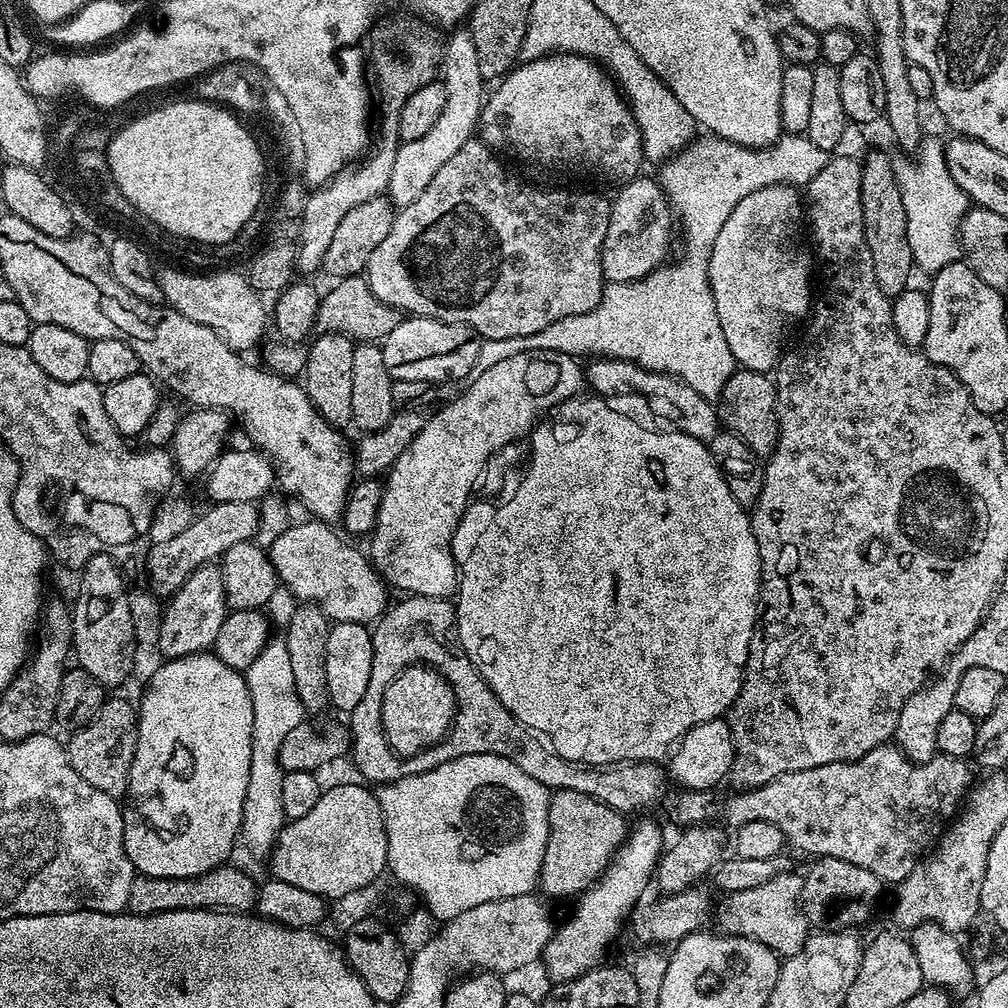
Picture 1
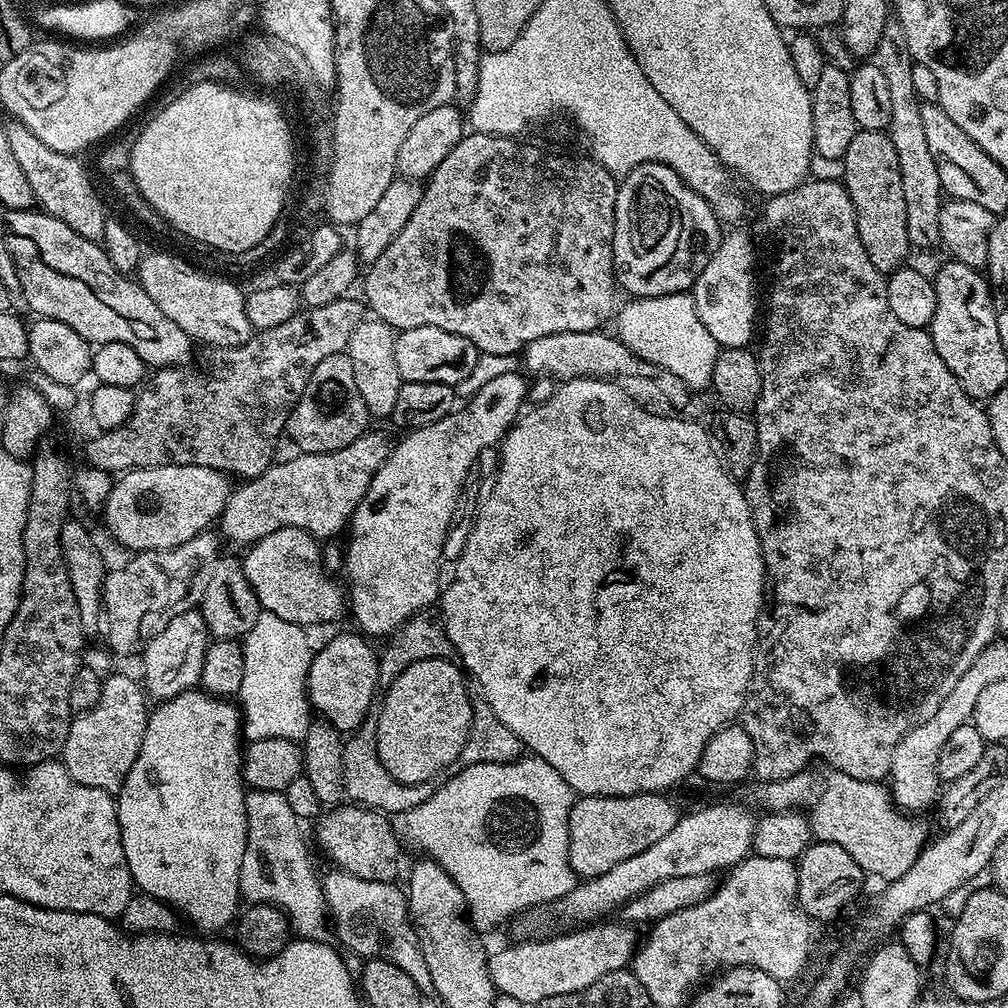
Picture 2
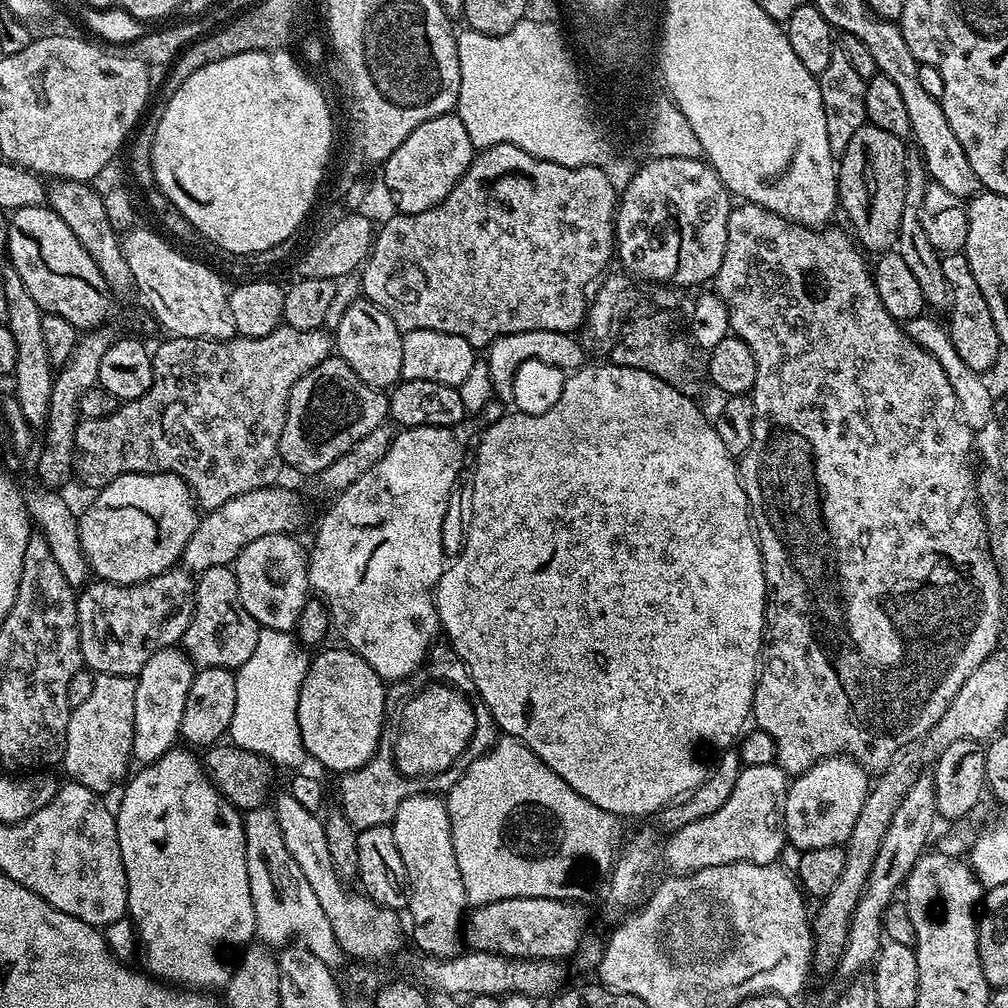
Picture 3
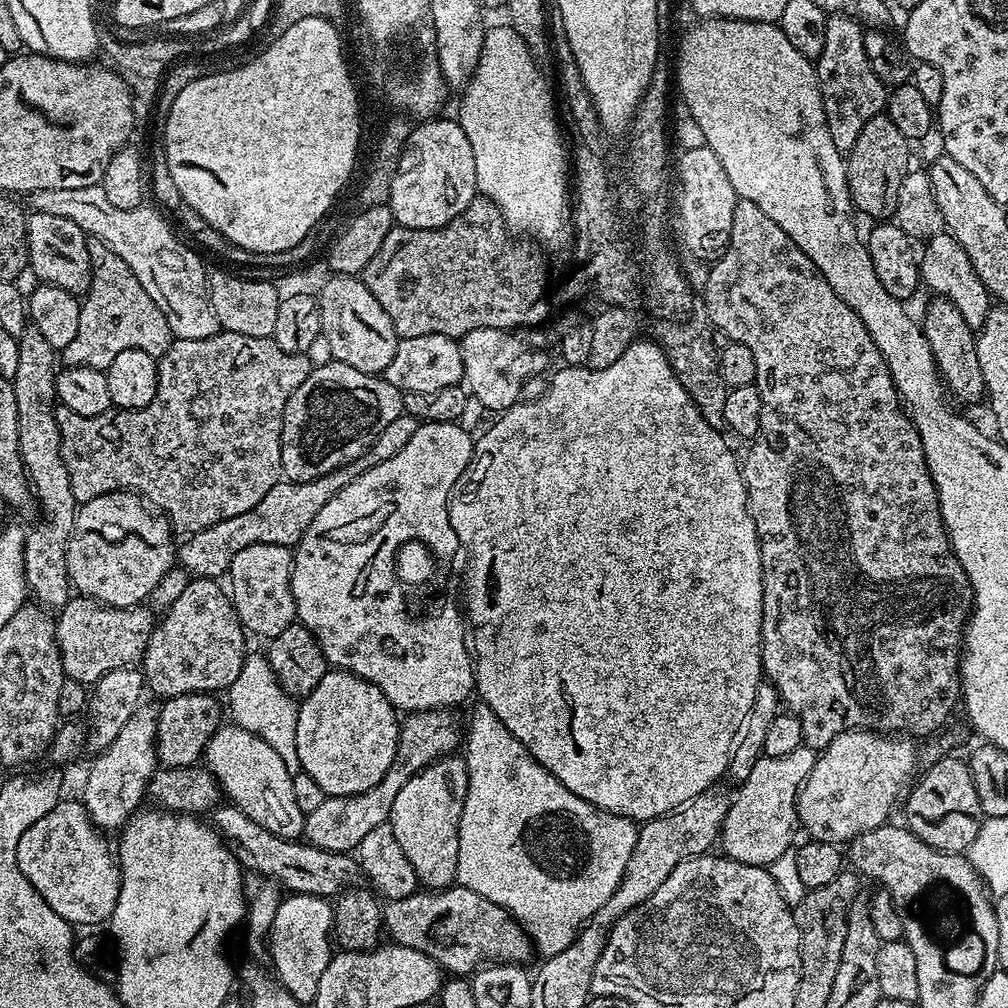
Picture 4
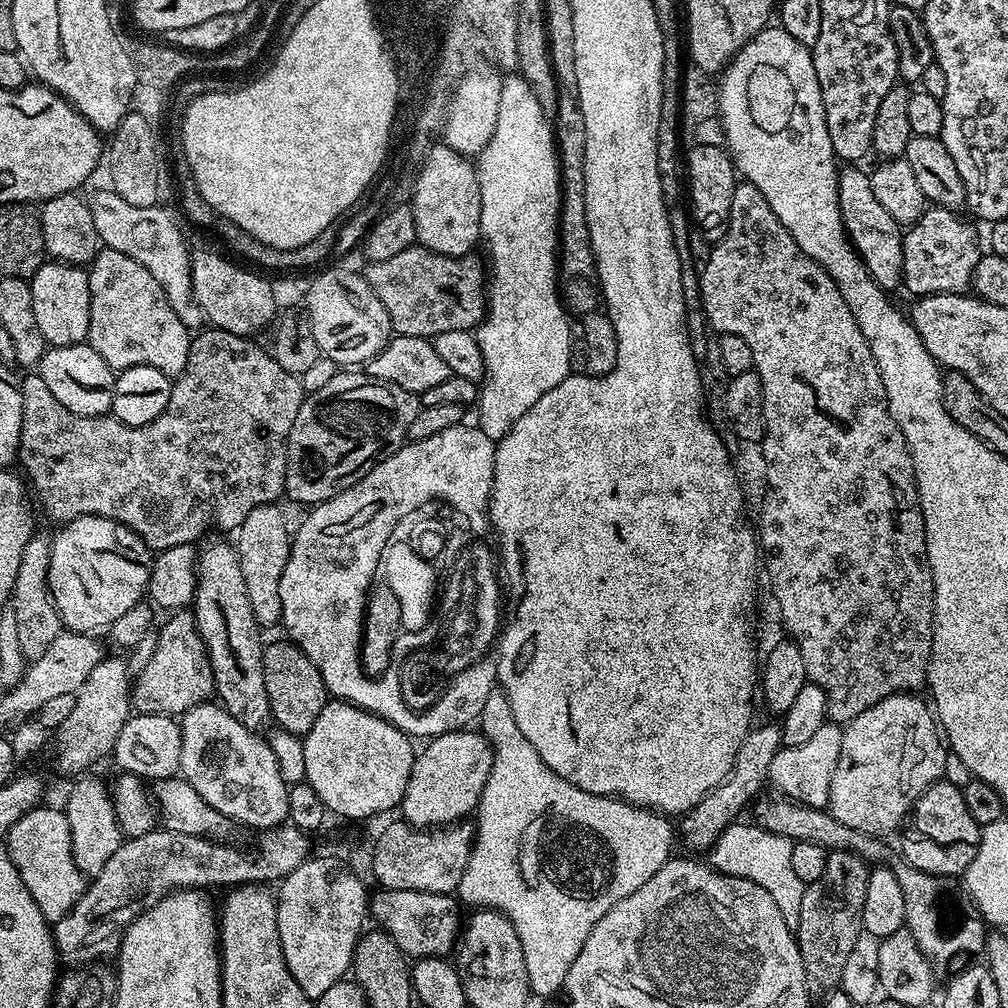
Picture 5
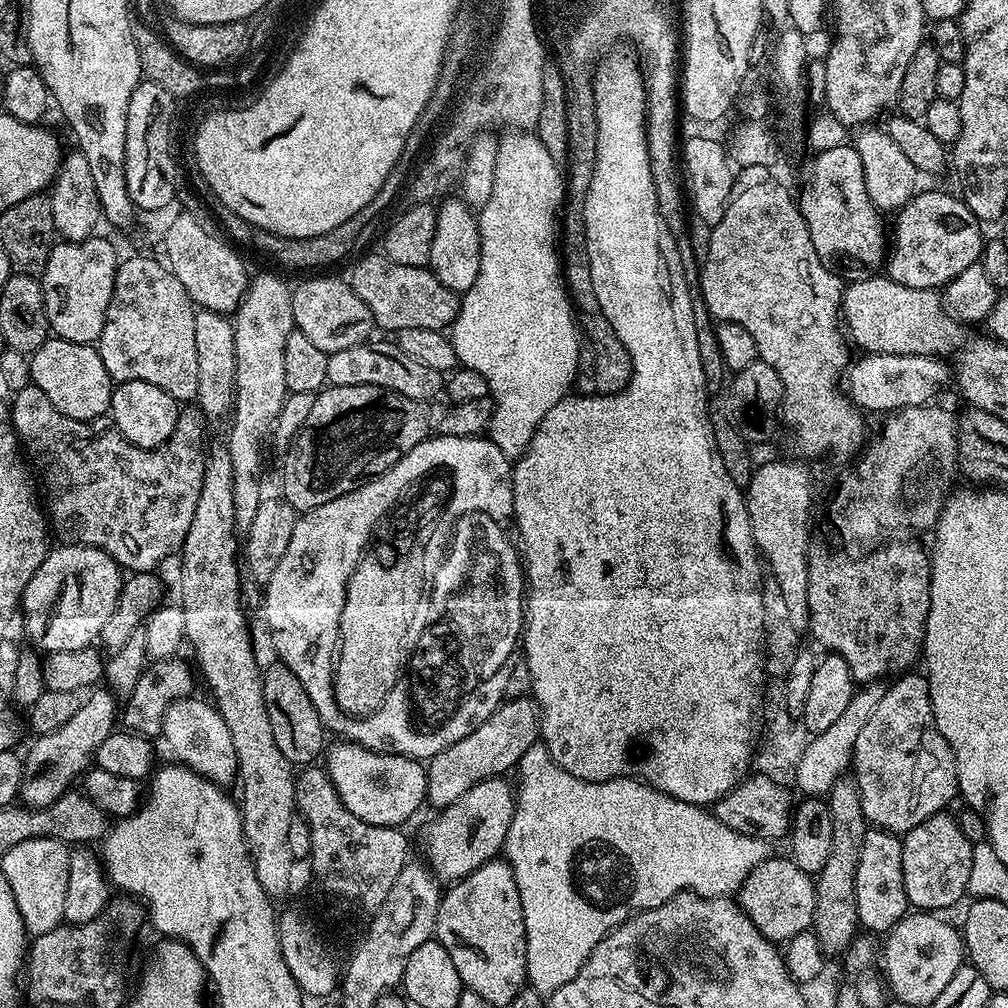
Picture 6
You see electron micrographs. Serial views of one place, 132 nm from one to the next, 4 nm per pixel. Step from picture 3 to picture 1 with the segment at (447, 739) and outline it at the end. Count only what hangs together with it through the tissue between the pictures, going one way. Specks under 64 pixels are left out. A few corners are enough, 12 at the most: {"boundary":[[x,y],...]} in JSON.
{"boundary":[[412,664],[386,686],[382,726],[401,758],[443,740],[456,695]]}

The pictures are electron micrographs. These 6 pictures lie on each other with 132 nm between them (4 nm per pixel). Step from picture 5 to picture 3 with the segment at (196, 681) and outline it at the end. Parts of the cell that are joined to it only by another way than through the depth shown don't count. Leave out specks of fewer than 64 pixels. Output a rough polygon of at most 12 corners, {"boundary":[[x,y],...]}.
{"boundary":[[229,565],[195,577],[183,651],[197,669],[239,670],[261,626]]}

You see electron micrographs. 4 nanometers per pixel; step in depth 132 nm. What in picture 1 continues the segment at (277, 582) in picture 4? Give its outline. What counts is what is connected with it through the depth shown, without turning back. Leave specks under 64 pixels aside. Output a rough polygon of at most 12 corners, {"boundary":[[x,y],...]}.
{"boundary":[[293,523],[276,579],[329,621],[371,625],[389,585],[333,525]]}

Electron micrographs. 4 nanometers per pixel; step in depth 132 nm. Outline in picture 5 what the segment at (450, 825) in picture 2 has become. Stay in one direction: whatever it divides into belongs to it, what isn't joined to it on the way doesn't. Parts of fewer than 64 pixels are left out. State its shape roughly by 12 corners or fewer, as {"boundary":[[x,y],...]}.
{"boundary":[[497,695],[465,905],[529,989],[673,855],[667,815],[558,778]]}

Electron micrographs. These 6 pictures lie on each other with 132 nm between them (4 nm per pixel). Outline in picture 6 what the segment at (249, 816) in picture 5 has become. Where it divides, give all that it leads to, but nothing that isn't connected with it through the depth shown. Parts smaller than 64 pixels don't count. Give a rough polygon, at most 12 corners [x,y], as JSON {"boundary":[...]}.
{"boundary":[[172,703],[161,737],[173,757],[222,786],[237,754],[215,705]]}

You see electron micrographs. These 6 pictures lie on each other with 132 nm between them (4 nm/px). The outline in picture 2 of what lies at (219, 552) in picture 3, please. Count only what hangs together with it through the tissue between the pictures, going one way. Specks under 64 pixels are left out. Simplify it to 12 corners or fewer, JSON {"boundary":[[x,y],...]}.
{"boundary":[[391,439],[299,453],[233,489],[221,535],[339,537]]}

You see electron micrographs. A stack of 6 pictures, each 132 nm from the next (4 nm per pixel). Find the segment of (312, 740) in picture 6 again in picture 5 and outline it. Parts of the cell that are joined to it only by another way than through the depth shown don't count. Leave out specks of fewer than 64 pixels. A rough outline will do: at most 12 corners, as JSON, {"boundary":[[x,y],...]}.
{"boundary":[[287,638],[264,650],[271,719],[303,738],[330,699]]}

